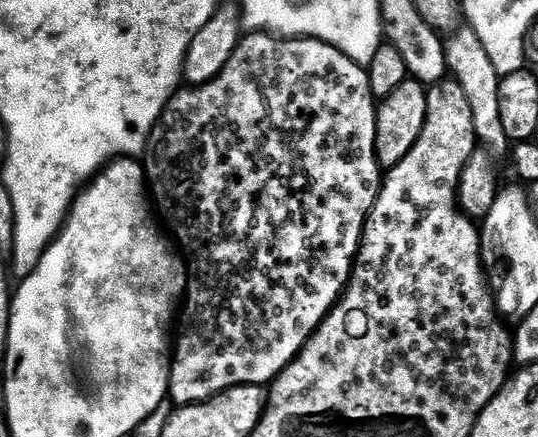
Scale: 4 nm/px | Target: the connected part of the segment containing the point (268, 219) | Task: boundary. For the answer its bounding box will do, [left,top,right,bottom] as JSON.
[143,31,383,406]

